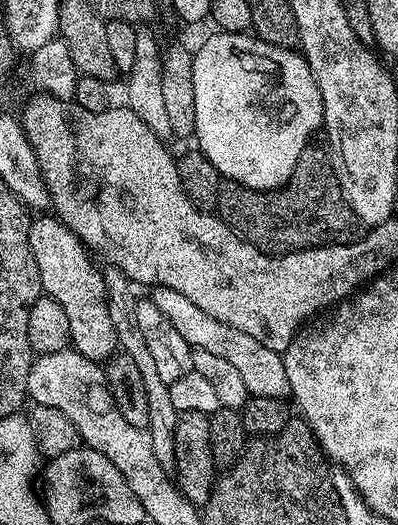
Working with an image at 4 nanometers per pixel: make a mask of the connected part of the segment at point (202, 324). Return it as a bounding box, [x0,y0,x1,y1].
[149,287,291,400]

